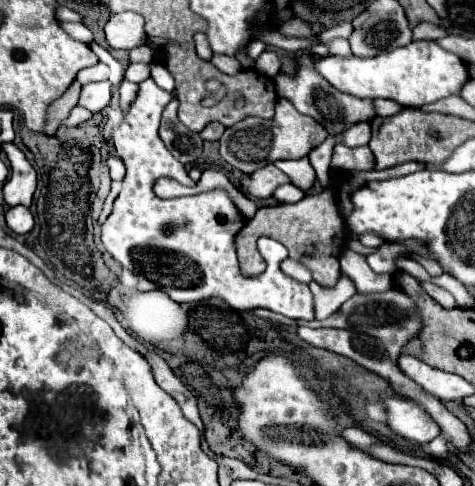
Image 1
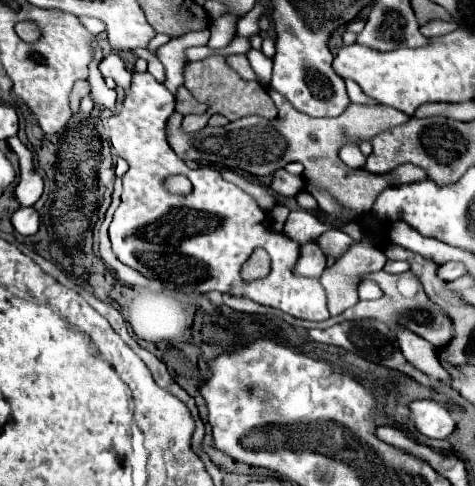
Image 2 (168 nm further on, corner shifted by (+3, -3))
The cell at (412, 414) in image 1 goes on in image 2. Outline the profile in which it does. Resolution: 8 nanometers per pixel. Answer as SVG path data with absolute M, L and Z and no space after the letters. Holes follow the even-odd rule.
M415 400L409 404L411 420L419 434L427 438L447 438L451 434L451 414L449 410L433 400Z

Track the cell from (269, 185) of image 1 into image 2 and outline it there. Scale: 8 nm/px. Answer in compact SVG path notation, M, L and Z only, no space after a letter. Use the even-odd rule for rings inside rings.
M279 168L279 170L275 170L273 174L271 174L271 190L275 190L277 194L281 194L281 196L295 196L295 194L299 194L301 190L303 190L303 178L301 176L293 176L293 174L289 174L287 170L283 170L283 168Z

